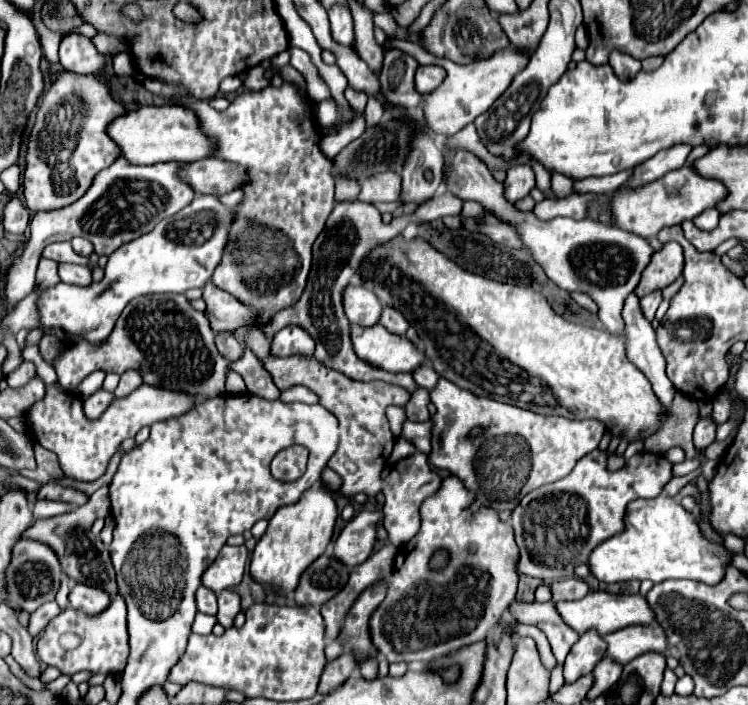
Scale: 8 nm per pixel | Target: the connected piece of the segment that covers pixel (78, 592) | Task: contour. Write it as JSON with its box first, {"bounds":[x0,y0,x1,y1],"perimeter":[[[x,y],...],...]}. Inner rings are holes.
{"bounds":[69,584,111,616],"perimeter":[[[77,584],[69,594],[69,602],[71,602],[71,608],[75,608],[77,612],[85,616],[97,616],[111,604],[111,596],[97,588]]]}

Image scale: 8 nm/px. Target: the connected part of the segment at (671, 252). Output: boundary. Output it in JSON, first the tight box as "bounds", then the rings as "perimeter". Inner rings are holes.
{"bounds":[635,242,683,296],"perimeter":[[[667,242],[663,250],[653,254],[649,268],[645,268],[639,286],[635,288],[637,296],[647,296],[655,290],[667,288],[683,272],[683,252],[677,242]]]}

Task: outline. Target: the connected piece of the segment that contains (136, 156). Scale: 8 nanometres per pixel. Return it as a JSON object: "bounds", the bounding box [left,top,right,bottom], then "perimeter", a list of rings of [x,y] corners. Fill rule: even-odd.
{"bounds":[107,106,209,164],"perimeter":[[[141,106],[117,116],[107,126],[109,138],[119,146],[121,156],[131,164],[157,164],[157,162],[189,162],[209,156],[209,140],[201,136],[197,118],[181,106]]]}

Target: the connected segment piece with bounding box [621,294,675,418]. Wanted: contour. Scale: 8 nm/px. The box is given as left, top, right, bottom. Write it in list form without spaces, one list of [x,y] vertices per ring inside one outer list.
[[[631,294],[627,300],[625,300],[625,306],[623,306],[623,322],[625,322],[625,340],[627,340],[627,358],[629,362],[633,362],[651,382],[653,386],[653,392],[657,396],[657,400],[661,402],[663,410],[665,410],[665,416],[669,418],[671,416],[671,402],[673,402],[673,394],[675,394],[675,388],[671,384],[671,380],[667,378],[665,374],[665,358],[661,354],[661,350],[657,348],[657,338],[655,338],[655,330],[651,326],[649,320],[645,320],[645,316],[641,316],[641,310],[639,310],[639,298],[635,294]]]

